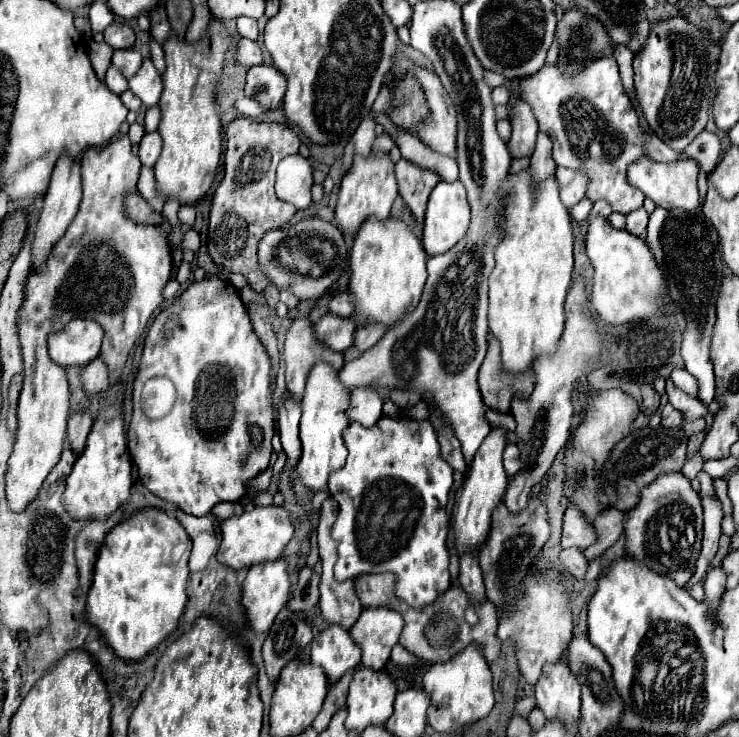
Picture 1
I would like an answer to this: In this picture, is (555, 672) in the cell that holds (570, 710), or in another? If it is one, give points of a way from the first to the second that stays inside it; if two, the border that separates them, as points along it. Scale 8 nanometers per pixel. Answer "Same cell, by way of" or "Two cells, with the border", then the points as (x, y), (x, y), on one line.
Same cell, by way of (559, 691)

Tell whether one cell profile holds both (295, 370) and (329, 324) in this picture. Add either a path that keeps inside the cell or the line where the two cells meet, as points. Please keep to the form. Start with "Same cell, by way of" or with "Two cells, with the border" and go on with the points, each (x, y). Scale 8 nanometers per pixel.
Two cells, with the border (313, 324), (316, 337), (326, 347), (329, 347), (336, 353), (343, 353), (345, 355)

